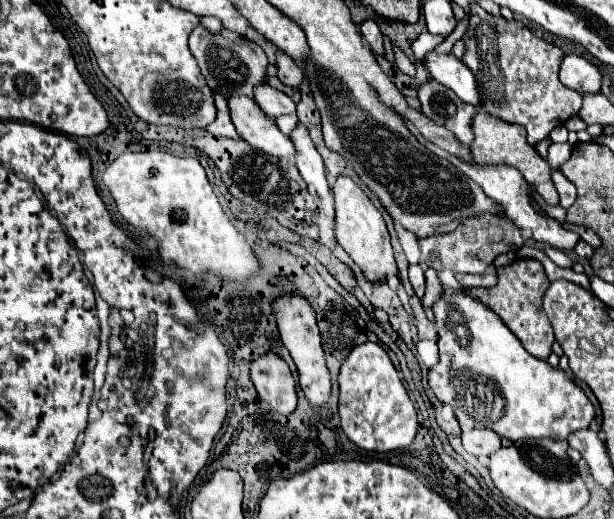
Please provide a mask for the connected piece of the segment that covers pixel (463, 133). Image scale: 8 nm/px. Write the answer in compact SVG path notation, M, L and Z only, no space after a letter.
M428 80L424 86L420 86L418 98L422 104L420 110L424 116L448 128L462 146L470 146L470 142L474 140L474 134L470 128L472 116L476 114L474 106L460 102L460 98L452 94L452 90L448 90L446 86L440 86L440 82L436 80Z

